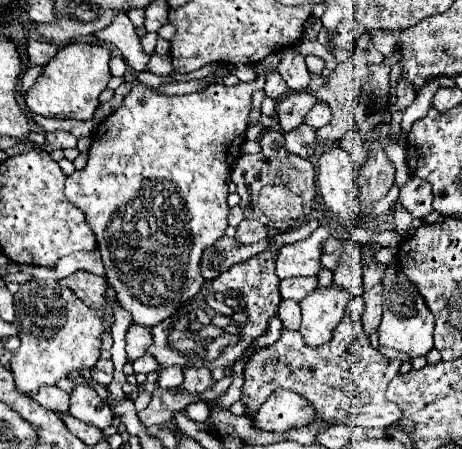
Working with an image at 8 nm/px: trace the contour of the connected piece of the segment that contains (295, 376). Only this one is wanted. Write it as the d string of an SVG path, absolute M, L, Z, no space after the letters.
M351 298L345 310L343 320L339 322L339 326L335 328L333 340L329 344L325 344L321 350L301 350L301 334L293 332L293 330L285 330L281 332L281 338L273 344L267 346L259 352L255 352L243 372L243 388L241 388L241 402L247 408L249 416L255 416L255 412L263 406L263 400L267 400L267 396L275 390L293 390L297 394L301 394L313 408L315 412L315 420L313 426L319 426L321 422L327 424L353 424L353 426L391 426L401 418L399 406L393 402L387 402L385 398L385 390L389 386L389 382L399 374L399 366L401 360L387 360L379 350L369 346L369 340L363 332L363 324L361 324L361 314L363 314L363 298Z

